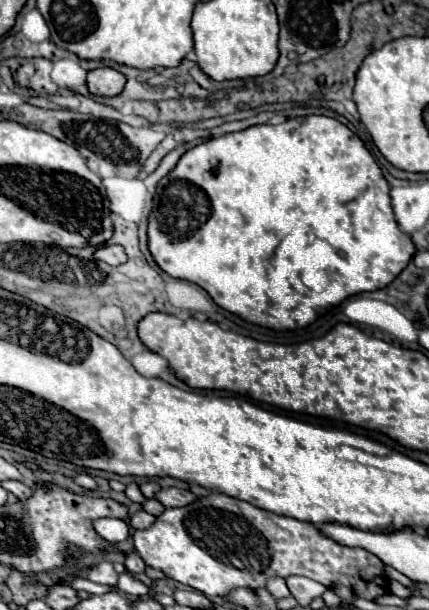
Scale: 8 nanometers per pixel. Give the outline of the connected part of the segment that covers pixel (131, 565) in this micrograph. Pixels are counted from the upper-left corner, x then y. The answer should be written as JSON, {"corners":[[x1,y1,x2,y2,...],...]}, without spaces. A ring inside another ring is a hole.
{"corners":[[128,552,126,554,126,560,124,560,124,566,126,566,126,570,128,572,132,572,132,574,142,574,144,572,144,562,140,560,140,556,136,554,136,552]]}

